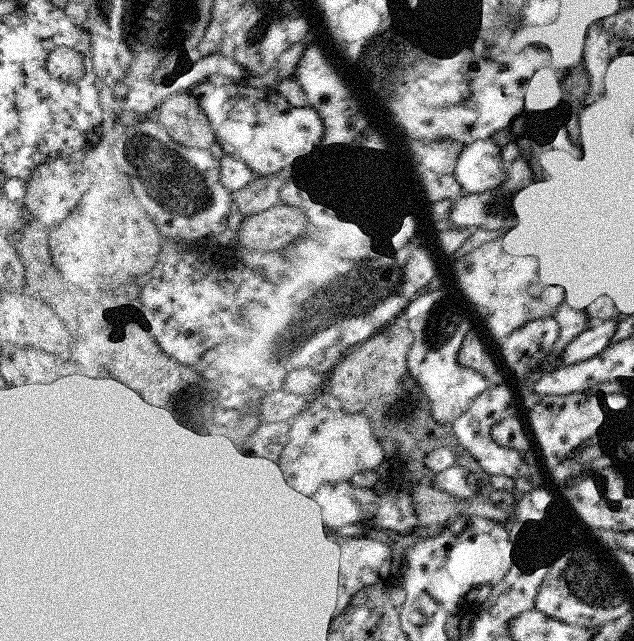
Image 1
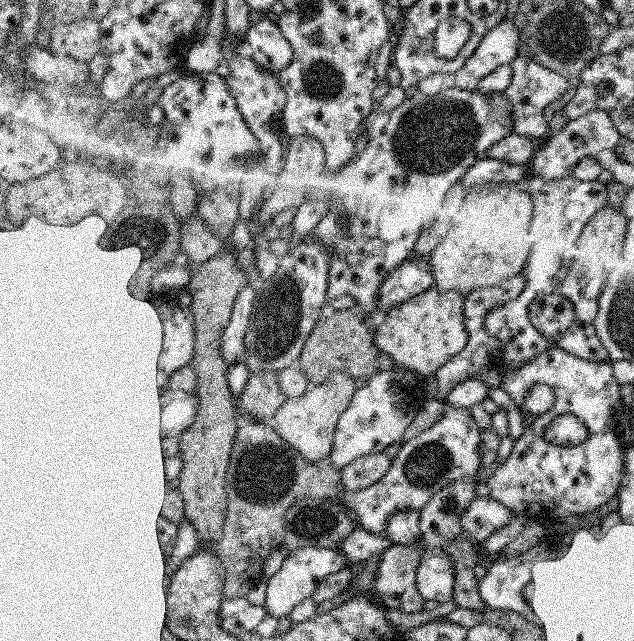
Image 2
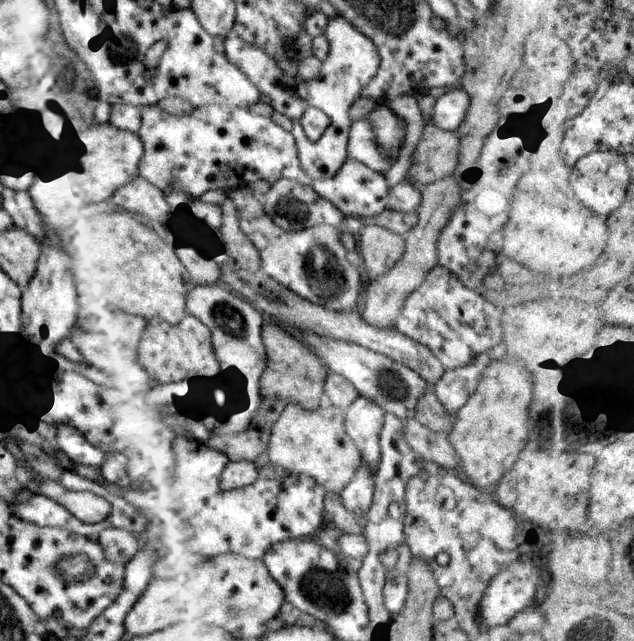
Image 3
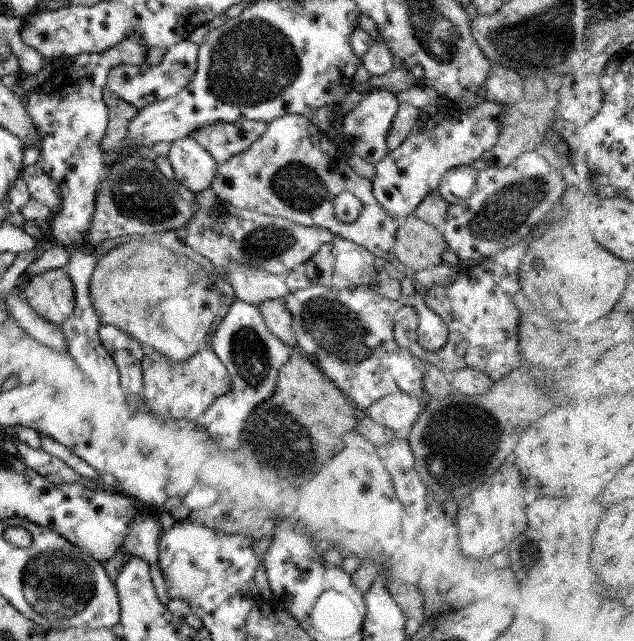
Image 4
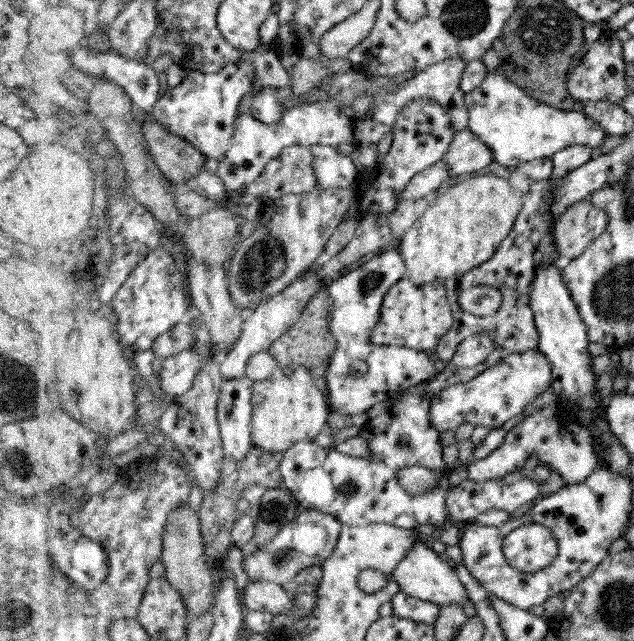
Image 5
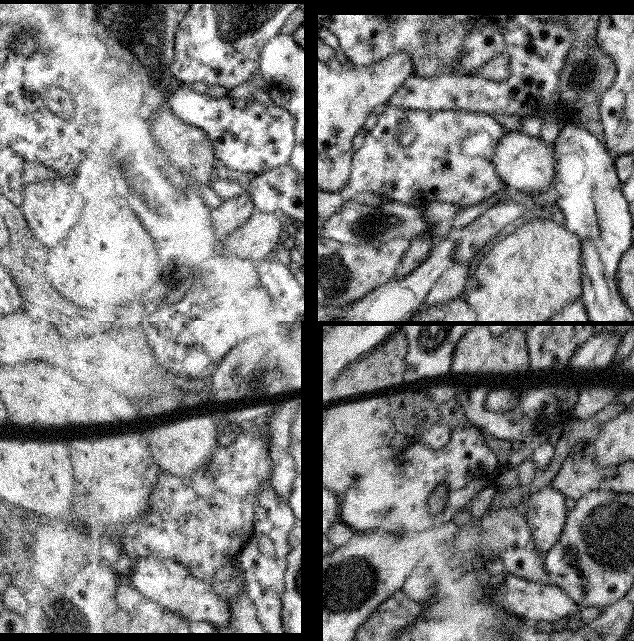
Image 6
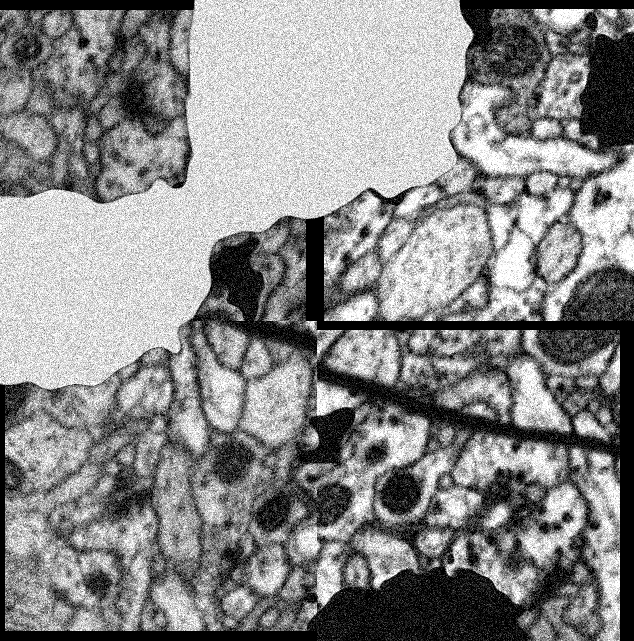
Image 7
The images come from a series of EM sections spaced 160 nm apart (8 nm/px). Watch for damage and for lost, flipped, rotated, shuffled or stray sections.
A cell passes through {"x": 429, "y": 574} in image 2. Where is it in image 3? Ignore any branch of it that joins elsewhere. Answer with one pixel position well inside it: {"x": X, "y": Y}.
{"x": 164, "y": 601}

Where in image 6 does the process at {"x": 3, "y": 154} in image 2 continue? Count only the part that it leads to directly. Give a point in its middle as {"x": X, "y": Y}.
{"x": 50, "y": 209}

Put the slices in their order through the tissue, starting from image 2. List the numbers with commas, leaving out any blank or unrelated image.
2, 7, 5, 3, 6, 1, 4

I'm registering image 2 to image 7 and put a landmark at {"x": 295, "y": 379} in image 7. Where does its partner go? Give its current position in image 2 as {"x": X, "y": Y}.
{"x": 329, "y": 404}

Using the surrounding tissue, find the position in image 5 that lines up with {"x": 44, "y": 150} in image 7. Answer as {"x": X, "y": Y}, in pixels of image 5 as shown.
{"x": 98, "y": 84}

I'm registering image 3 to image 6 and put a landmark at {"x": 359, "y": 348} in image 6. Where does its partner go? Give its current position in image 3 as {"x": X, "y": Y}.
{"x": 304, "y": 345}

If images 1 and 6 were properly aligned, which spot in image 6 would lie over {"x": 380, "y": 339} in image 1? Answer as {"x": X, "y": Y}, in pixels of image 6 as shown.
{"x": 380, "y": 355}

